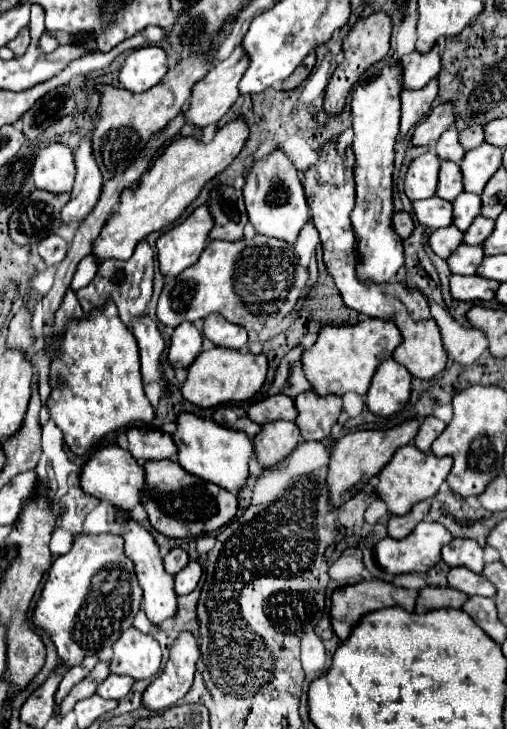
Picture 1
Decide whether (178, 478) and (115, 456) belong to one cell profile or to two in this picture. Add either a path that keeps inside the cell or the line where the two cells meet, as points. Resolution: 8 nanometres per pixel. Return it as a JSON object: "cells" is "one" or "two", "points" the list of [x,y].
{"cells":"two","points":[[143,504],[143,494],[146,486],[146,470],[144,469],[144,463]]}

